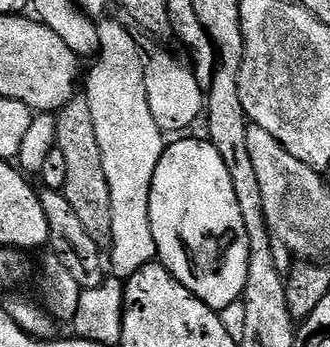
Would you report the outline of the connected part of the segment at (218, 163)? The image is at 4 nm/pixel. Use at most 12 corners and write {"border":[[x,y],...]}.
{"border":[[177,141],[149,192],[156,260],[242,300],[248,237],[216,144]]}

